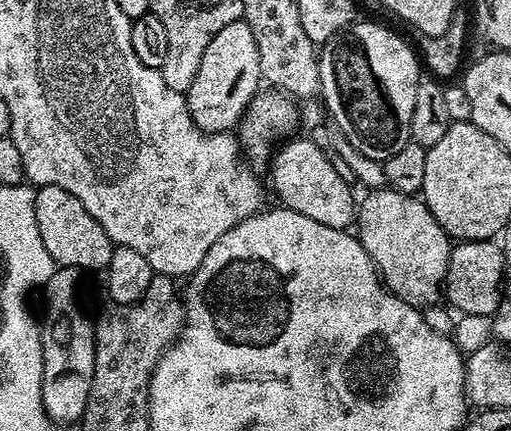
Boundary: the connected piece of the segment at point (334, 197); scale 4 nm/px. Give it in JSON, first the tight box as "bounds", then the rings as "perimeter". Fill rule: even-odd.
{"bounds":[270,137,358,230],"perimeter":[[[300,137],[285,141],[270,159],[272,186],[280,197],[279,205],[286,210],[302,212],[302,216],[318,224],[326,224],[326,228],[348,230],[351,222],[353,225],[358,218],[358,198],[352,195],[353,187],[334,172],[330,160],[322,156],[311,137]]]}

